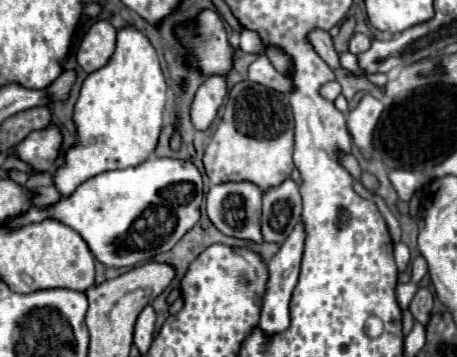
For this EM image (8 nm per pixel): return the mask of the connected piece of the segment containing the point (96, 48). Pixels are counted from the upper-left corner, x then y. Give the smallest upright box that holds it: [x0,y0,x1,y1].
[77,21,117,73]

